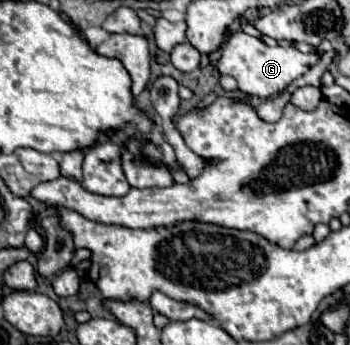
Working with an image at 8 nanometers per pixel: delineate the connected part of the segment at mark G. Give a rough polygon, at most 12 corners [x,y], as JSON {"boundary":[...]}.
{"boundary":[[235,32],[219,72],[241,92],[269,98],[303,76],[324,52],[265,46]]}

